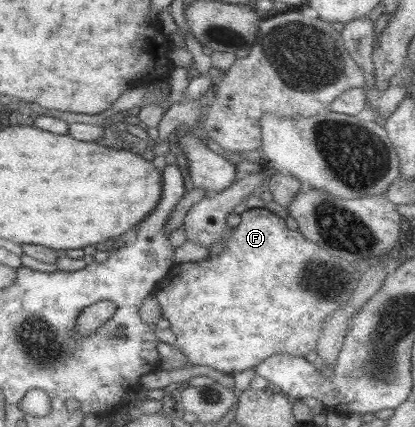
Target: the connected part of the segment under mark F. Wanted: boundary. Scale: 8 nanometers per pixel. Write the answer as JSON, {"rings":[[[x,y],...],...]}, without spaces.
{"rings":[[[249,208],[241,213],[241,223],[234,228],[231,237],[226,241],[226,247],[220,255],[208,257],[206,260],[173,264],[162,281],[155,287],[153,297],[159,302],[162,317],[168,318],[170,328],[177,338],[177,348],[187,357],[192,365],[208,365],[225,373],[235,374],[258,366],[265,358],[275,354],[291,354],[291,356],[305,357],[309,352],[316,351],[319,337],[323,331],[323,320],[331,312],[335,312],[349,302],[353,296],[353,290],[359,283],[362,272],[353,263],[333,257],[323,247],[312,243],[299,230],[291,230],[285,224],[285,220],[266,208]]]}

